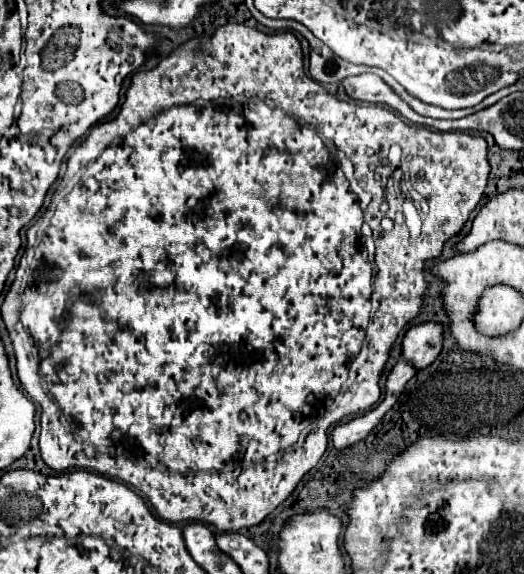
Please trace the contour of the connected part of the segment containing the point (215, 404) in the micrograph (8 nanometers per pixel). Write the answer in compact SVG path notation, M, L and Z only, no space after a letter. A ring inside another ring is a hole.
M225 24L219 26L213 34L209 36L195 36L191 40L187 40L185 44L181 44L177 50L173 50L169 56L165 56L155 68L151 70L139 70L133 74L131 78L131 86L127 88L125 94L125 102L119 110L119 116L113 120L105 120L97 126L91 128L89 136L71 148L69 158L67 158L67 172L59 184L59 188L53 194L53 200L50 205L43 212L36 223L27 230L27 239L29 241L29 248L25 252L25 256L21 258L19 268L17 268L17 278L13 280L5 302L1 306L1 314L3 314L3 322L9 330L11 342L13 342L13 350L15 350L15 358L17 358L17 374L19 380L25 388L25 392L39 402L41 406L41 436L39 436L39 448L41 448L41 458L43 462L57 472L65 472L71 468L83 468L99 472L99 474L107 474L111 478L119 478L127 484L131 484L133 488L141 490L149 502L153 504L153 508L157 510L157 514L169 522L187 522L187 520L201 520L201 522L209 522L213 526L217 526L223 532L231 532L237 528L249 528L259 524L265 516L269 516L299 484L299 480L321 460L321 456L327 450L327 428L335 422L343 419L346 416L361 414L365 412L369 406L373 406L373 398L375 394L379 394L379 376L381 370L389 358L389 350L391 344L395 342L397 334L403 330L403 326L421 310L423 304L423 296L425 296L425 278L423 278L423 262L429 258L437 258L441 254L441 248L445 244L447 238L451 238L453 234L457 234L461 230L461 226L467 222L471 210L479 204L485 184L487 184L487 176L489 176L489 162L487 162L487 144L481 136L469 136L463 132L435 132L435 130L427 130L427 128L417 128L405 124L393 110L383 108L383 106L375 106L375 104L351 104L351 102L341 102L335 96L331 96L319 82L313 82L313 78L309 78L305 74L303 68L303 50L301 44L297 40L297 36L293 32L261 32L257 28L249 28L245 24ZM395 142L403 142L407 152L411 154L411 174L419 176L419 182L423 182L423 198L427 202L427 212L423 214L423 230L419 240L411 240L407 234L405 224L395 224L397 228L393 228L391 232L383 232L379 228L379 232L373 232L375 236L375 254L373 254L373 262L375 262L375 276L371 278L371 262L367 256L367 248L365 248L365 238L361 234L361 224L363 224L363 210L359 208L359 198L353 194L353 190L349 188L349 180L343 176L341 168L339 168L339 160L335 156L331 156L329 152L335 150L343 150L343 152L351 152L351 160L357 166L357 170L361 168L361 160L367 160L367 152L389 152L389 146ZM371 292L379 297L379 308L373 316L373 334L371 338L367 338L367 322L369 322L369 310L371 310ZM361 346L367 347L367 356L363 361L359 360L359 367L357 367L357 376L353 378L353 382L349 384L349 368L351 368L351 360L359 354Z

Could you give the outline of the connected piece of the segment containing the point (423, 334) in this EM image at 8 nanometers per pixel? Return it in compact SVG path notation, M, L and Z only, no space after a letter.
M435 322L411 326L401 342L401 358L415 364L417 370L427 368L441 352L441 332L441 326Z

